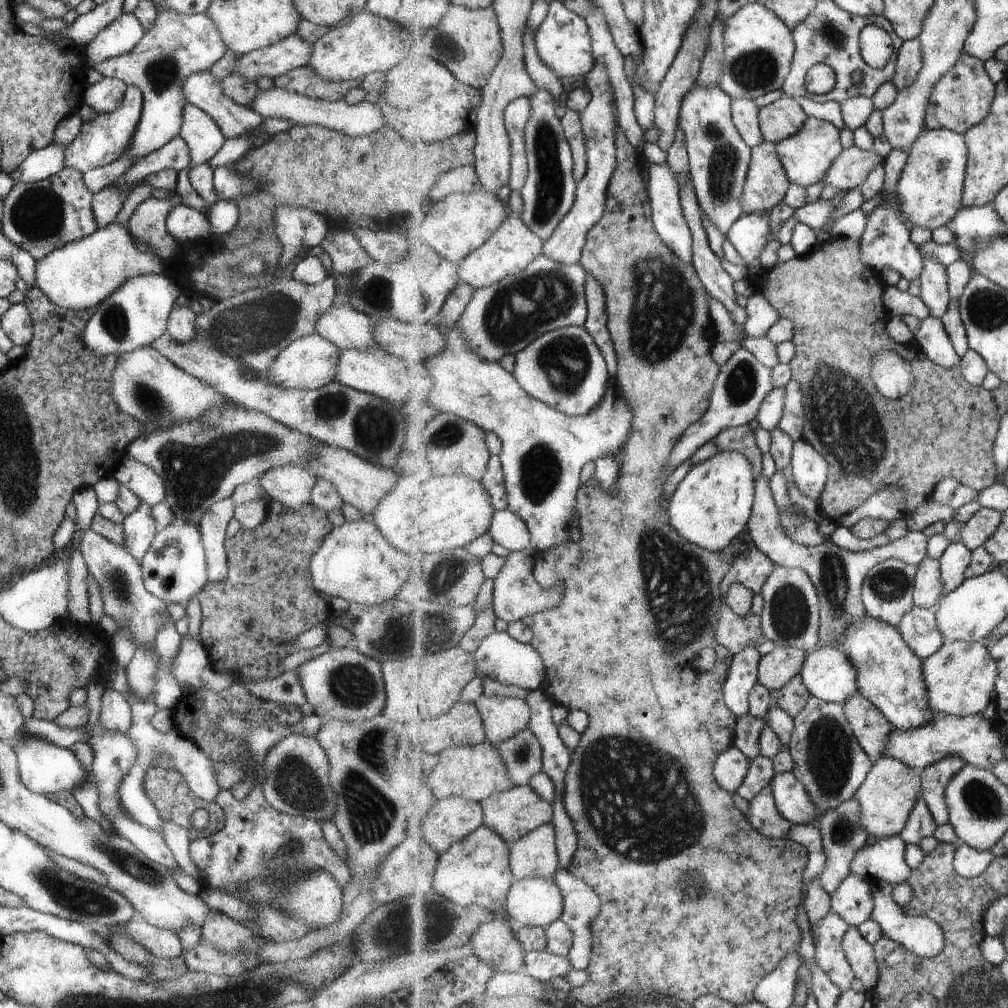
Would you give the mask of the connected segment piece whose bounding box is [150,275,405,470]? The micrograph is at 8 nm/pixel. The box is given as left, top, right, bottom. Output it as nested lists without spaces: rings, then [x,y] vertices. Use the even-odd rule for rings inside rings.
[[[327,275],[321,282],[306,285],[291,279],[273,281],[264,287],[247,289],[228,299],[214,301],[206,310],[196,316],[194,337],[187,342],[178,343],[166,330],[159,338],[151,342],[150,347],[165,357],[173,366],[184,370],[204,385],[209,385],[231,403],[244,406],[266,414],[293,430],[314,438],[323,445],[343,449],[357,455],[367,462],[391,469],[398,452],[403,448],[405,433],[395,424],[403,421],[403,416],[392,404],[372,394],[367,394],[333,380],[318,389],[303,390],[283,388],[272,383],[268,377],[268,368],[292,340],[310,335],[318,316],[326,313],[333,305],[336,286],[332,275]]]

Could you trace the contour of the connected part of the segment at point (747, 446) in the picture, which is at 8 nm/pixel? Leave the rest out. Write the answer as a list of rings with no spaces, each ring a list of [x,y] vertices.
[[[743,425],[722,430],[715,438],[715,442],[721,451],[735,451],[743,453],[754,466],[756,480],[763,470],[761,462],[762,450],[756,441],[756,431],[751,426]]]

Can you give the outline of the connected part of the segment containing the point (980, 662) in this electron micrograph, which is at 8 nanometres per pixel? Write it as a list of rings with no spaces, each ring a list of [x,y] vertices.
[[[946,642],[938,653],[923,662],[928,699],[935,712],[958,717],[987,714],[987,709],[995,699],[996,682],[1000,672],[998,662],[983,643]]]

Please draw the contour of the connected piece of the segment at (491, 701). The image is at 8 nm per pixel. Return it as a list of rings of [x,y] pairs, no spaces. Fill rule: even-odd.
[[[481,696],[475,703],[486,724],[486,735],[494,745],[516,737],[530,724],[531,707],[517,697]]]

